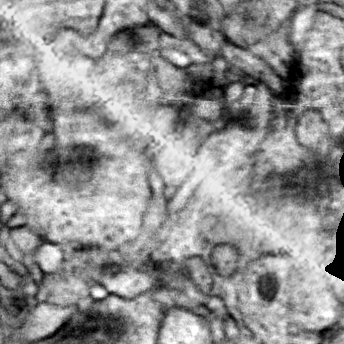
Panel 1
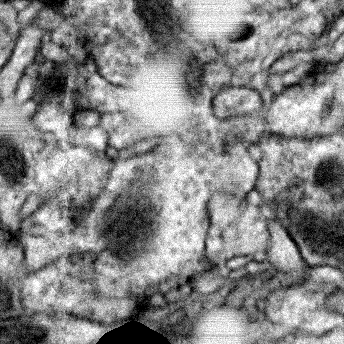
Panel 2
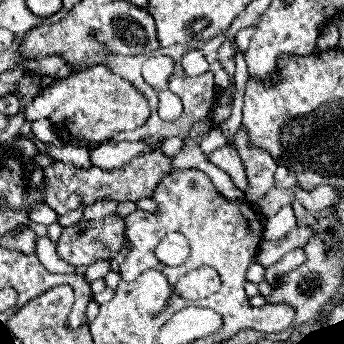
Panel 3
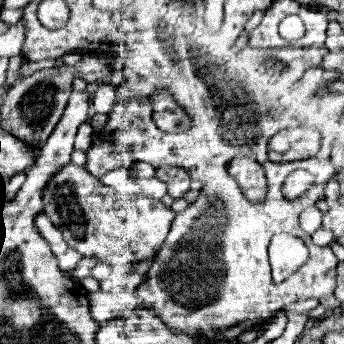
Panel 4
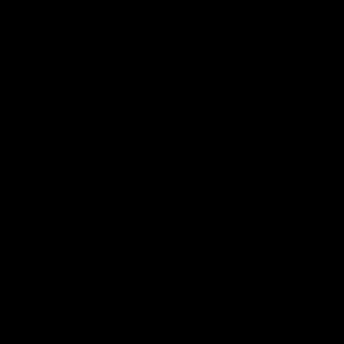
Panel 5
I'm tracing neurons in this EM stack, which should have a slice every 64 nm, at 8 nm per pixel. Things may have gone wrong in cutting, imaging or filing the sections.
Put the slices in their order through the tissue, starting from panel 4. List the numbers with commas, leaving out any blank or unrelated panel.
4, 2, 1, 3

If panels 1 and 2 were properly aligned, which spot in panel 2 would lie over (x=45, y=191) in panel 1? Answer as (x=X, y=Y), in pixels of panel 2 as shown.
(x=153, y=256)

